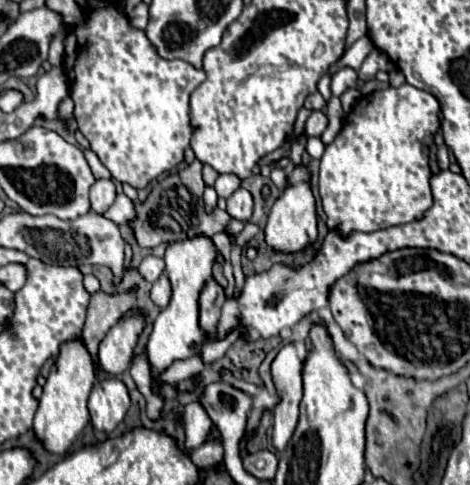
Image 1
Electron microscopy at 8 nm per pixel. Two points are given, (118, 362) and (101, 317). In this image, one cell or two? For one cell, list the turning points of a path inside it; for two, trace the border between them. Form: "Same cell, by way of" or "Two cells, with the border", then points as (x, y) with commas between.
Two cells, with the border (101, 367), (97, 355), (100, 342), (106, 337), (110, 328), (117, 324), (117, 321), (120, 321), (131, 312)

